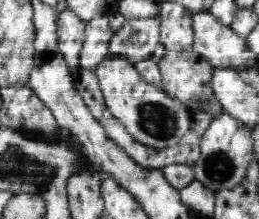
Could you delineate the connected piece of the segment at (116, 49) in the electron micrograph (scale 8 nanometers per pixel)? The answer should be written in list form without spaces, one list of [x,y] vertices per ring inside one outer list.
[[[156,16],[126,23],[122,31],[111,37],[108,47],[107,58],[126,60],[128,64],[150,61],[157,65],[166,50],[160,41]]]

